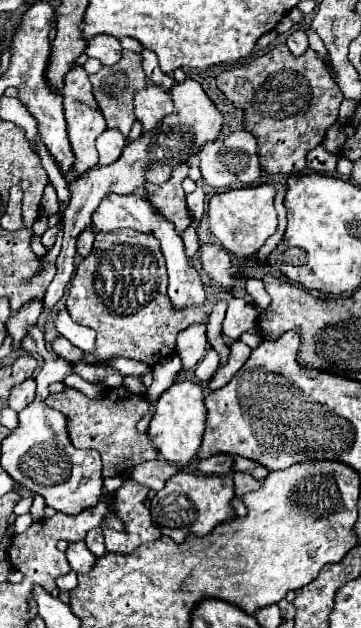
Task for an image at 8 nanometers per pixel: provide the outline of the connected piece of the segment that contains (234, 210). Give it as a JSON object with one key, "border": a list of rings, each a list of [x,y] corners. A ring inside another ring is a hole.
{"border":[[[271,184],[249,186],[249,188],[231,188],[227,192],[215,194],[209,200],[209,222],[213,236],[239,260],[247,260],[257,254],[265,240],[277,230],[277,214],[273,208],[275,188]]]}

